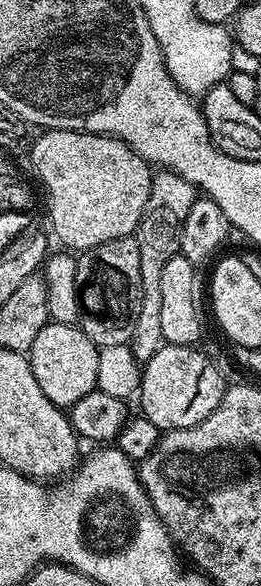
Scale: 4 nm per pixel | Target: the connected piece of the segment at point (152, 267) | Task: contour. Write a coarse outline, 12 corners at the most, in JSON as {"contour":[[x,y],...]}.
{"contour":[[151,175],[135,229],[141,312],[129,343],[145,364],[165,345],[161,272],[179,254],[197,188]]}

